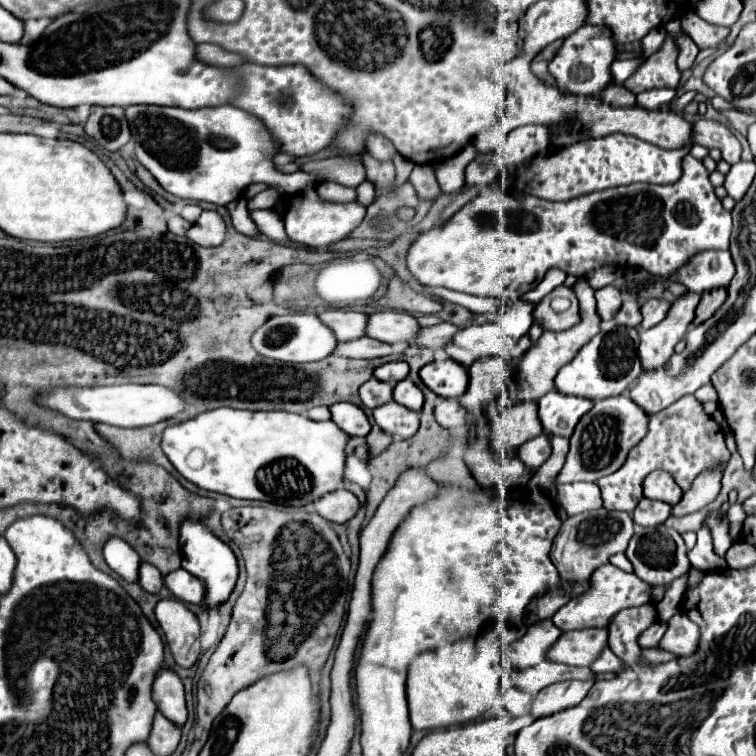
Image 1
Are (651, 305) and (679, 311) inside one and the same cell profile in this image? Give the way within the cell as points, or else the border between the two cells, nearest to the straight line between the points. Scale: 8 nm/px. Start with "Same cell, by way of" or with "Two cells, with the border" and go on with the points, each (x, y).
Two cells, with the border (640, 329), (649, 330), (650, 328), (656, 326), (656, 324), (659, 324), (666, 317), (666, 314), (668, 313), (670, 306), (672, 305), (673, 299)

